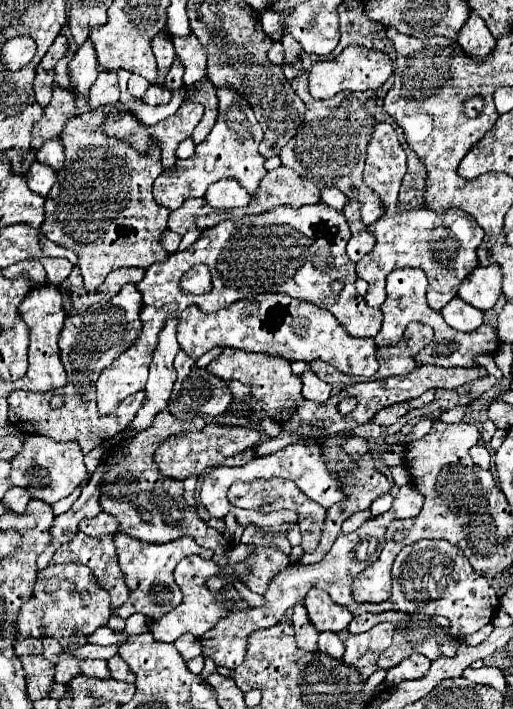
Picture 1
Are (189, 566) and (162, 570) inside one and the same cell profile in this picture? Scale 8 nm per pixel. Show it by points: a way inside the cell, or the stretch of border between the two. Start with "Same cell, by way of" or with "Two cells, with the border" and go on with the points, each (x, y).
Two cells, with the border (176, 608), (183, 603), (182, 590), (174, 579), (176, 565), (184, 557), (193, 554), (200, 555), (203, 558), (213, 558)

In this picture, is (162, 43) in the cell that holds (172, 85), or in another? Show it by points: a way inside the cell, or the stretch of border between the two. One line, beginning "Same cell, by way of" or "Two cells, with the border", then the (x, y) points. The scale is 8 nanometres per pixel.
Two cells, with the border (163, 86), (166, 75), (176, 57)

